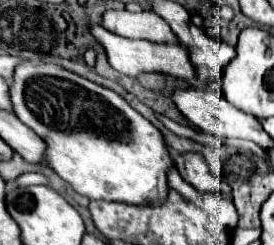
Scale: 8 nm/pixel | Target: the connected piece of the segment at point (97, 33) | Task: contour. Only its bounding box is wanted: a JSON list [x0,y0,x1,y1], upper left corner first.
[85,21,203,87]

